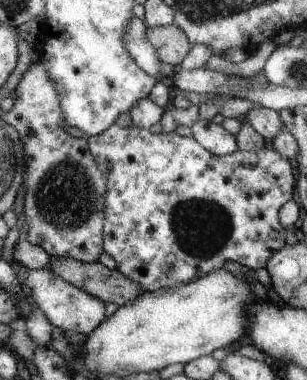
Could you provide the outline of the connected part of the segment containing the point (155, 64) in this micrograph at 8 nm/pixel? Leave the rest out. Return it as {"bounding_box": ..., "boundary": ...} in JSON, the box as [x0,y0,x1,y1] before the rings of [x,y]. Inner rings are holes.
{"bounding_box":[124,16,174,83],"boundary":[[[137,16],[132,17],[125,31],[124,47],[140,66],[140,69],[143,69],[158,81],[168,83],[168,77],[174,73],[174,68],[164,65],[158,57],[157,51],[145,37],[146,29],[147,25],[144,20]]]}

